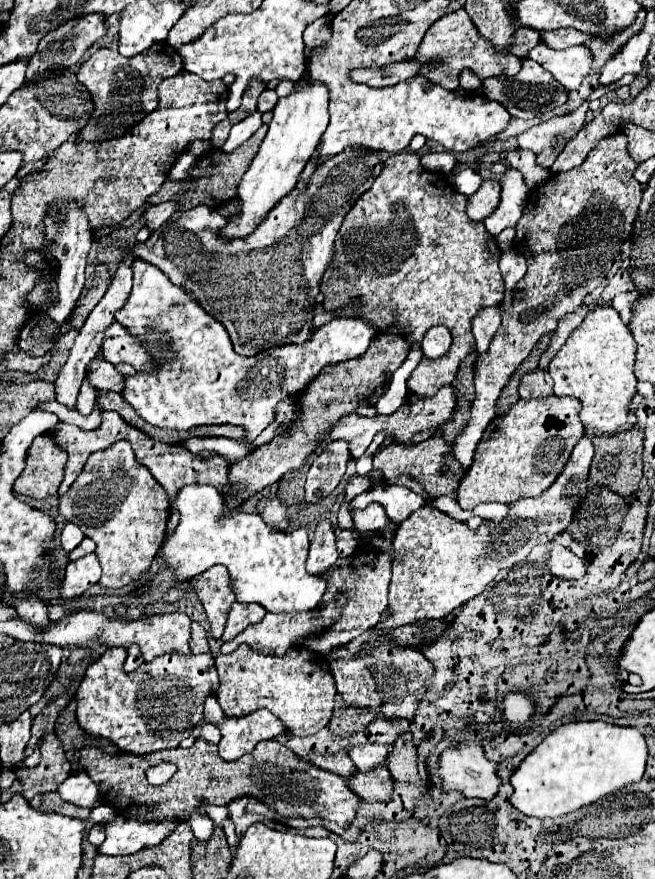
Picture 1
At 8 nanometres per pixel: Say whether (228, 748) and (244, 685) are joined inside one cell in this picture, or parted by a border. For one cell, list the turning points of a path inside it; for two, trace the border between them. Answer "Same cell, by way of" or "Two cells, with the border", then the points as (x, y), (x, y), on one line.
Two cells, with the border (214, 694), (219, 701), (219, 706), (221, 706), (227, 716), (239, 717), (255, 712), (255, 710), (267, 709), (283, 722), (284, 727), (288, 731)

